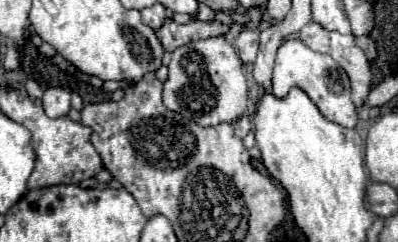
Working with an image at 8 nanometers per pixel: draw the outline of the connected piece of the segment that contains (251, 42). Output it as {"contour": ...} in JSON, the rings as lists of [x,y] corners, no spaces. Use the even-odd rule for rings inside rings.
{"contour":[[[241,29],[237,41],[235,41],[239,55],[243,59],[243,63],[253,63],[257,57],[257,49],[259,49],[259,31],[255,29]]]}

